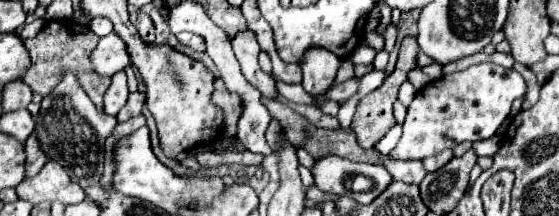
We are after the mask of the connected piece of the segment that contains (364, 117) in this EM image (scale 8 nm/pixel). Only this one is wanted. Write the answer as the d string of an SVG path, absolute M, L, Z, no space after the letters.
M405 37L403 43L401 43L401 49L399 49L399 57L397 57L397 63L395 63L393 73L385 79L385 83L383 83L377 91L371 91L369 95L365 95L365 97L359 101L357 111L355 111L355 117L353 117L353 123L351 123L351 129L355 131L355 135L359 135L359 147L363 147L363 149L375 147L375 143L397 123L395 117L393 117L393 101L397 99L399 85L407 79L409 69L417 67L417 63L415 63L417 51L419 51L417 41L415 41L413 37Z

